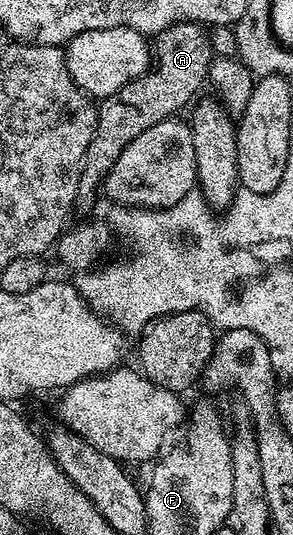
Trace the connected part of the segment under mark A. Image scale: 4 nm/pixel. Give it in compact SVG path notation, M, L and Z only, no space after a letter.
M175 23L155 36L154 65L149 66L148 72L142 77L122 85L118 93L106 97L99 104L94 137L86 149L76 194L81 208L90 206L96 195L98 199L104 179L110 169L114 169L114 161L122 157L122 149L126 149L126 145L130 145L138 133L146 133L150 125L173 118L201 94L200 86L208 83L208 70L213 58L209 32L199 23Z

